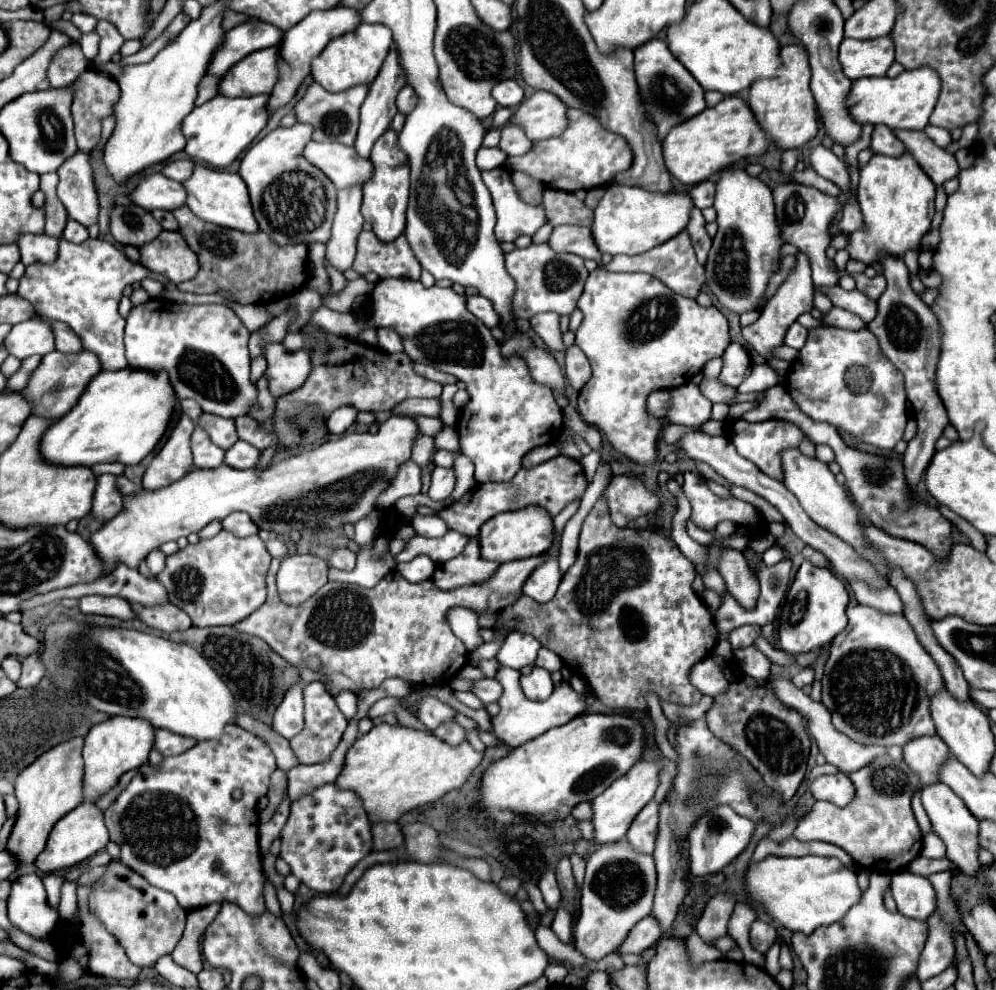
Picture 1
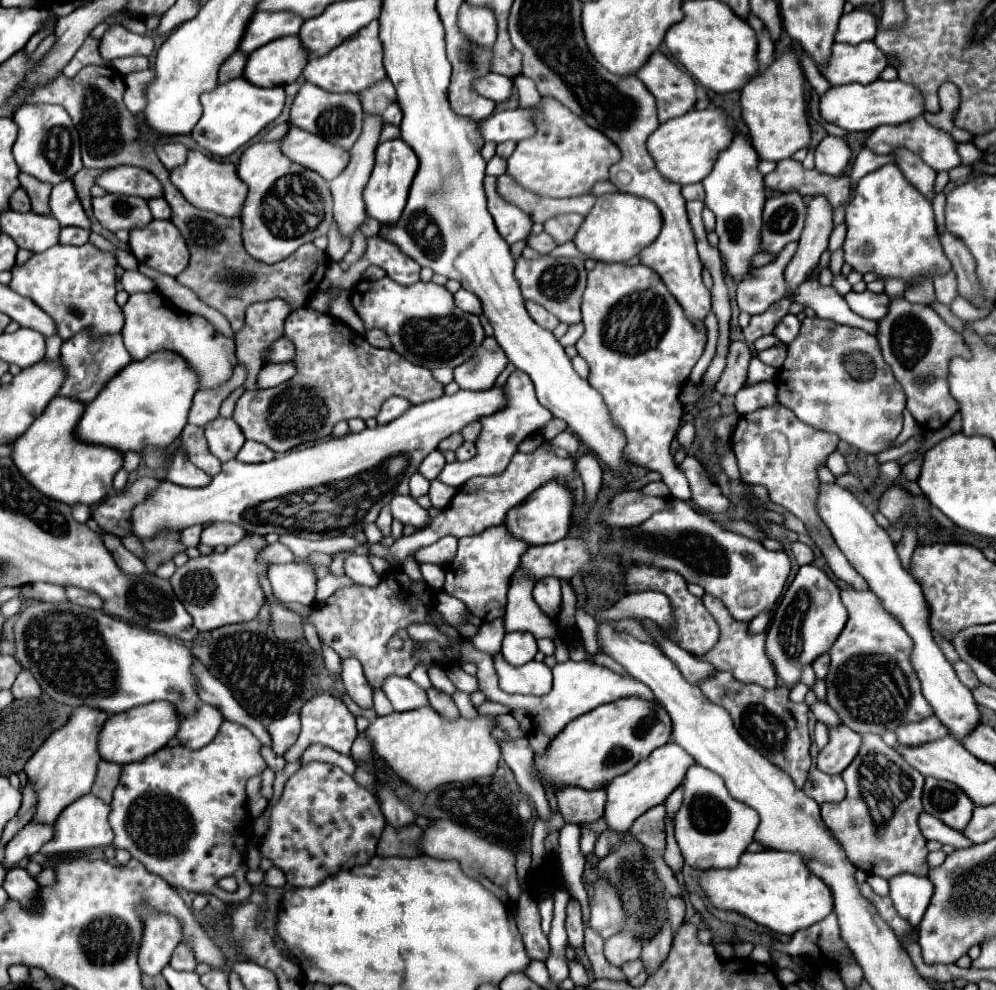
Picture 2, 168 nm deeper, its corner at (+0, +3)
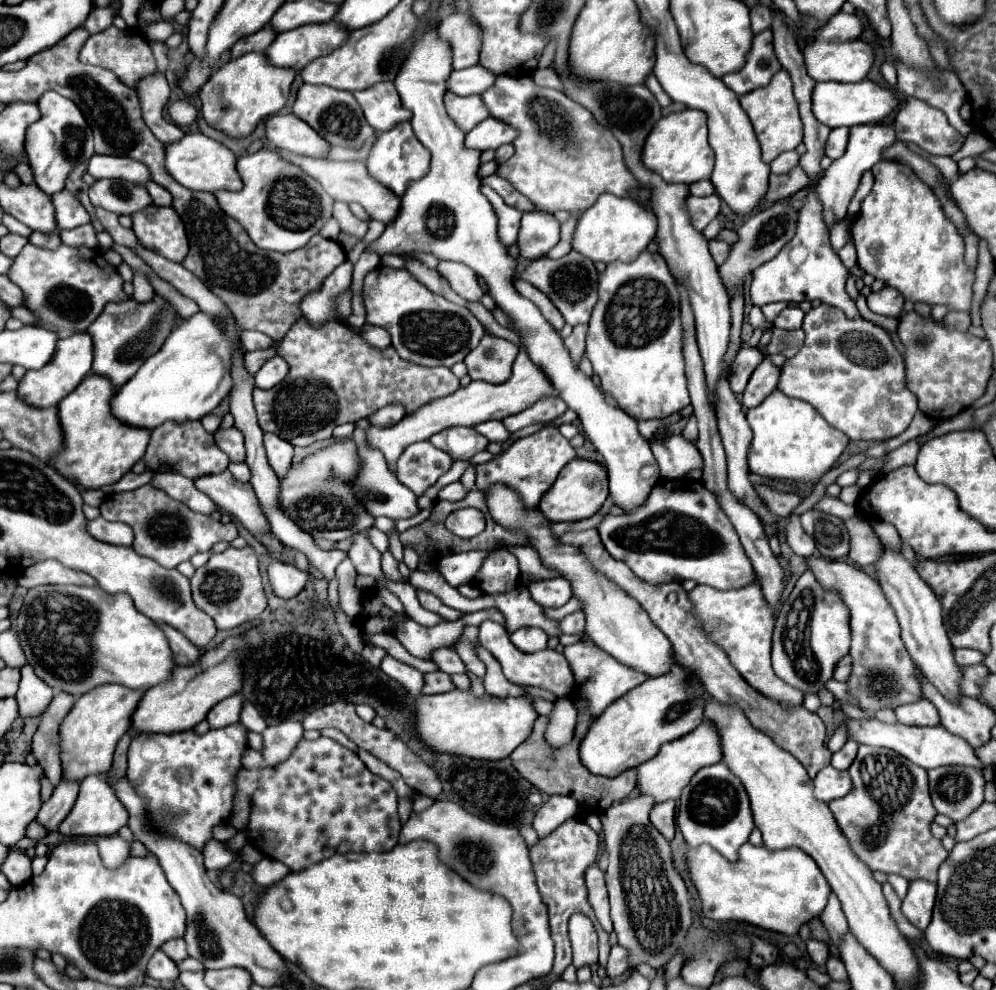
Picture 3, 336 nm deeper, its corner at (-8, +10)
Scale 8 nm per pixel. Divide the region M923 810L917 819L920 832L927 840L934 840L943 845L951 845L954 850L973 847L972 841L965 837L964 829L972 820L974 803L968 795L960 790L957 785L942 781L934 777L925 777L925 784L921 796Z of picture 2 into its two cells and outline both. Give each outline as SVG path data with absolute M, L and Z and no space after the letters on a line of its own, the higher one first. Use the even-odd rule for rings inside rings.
M925 777L921 796L923 810L956 831L964 832L972 820L974 803L957 785L934 777Z
M922 810L917 819L920 832L927 840L934 840L943 845L951 845L954 850L973 847L972 841L965 837L964 832L956 831L942 823L940 819Z

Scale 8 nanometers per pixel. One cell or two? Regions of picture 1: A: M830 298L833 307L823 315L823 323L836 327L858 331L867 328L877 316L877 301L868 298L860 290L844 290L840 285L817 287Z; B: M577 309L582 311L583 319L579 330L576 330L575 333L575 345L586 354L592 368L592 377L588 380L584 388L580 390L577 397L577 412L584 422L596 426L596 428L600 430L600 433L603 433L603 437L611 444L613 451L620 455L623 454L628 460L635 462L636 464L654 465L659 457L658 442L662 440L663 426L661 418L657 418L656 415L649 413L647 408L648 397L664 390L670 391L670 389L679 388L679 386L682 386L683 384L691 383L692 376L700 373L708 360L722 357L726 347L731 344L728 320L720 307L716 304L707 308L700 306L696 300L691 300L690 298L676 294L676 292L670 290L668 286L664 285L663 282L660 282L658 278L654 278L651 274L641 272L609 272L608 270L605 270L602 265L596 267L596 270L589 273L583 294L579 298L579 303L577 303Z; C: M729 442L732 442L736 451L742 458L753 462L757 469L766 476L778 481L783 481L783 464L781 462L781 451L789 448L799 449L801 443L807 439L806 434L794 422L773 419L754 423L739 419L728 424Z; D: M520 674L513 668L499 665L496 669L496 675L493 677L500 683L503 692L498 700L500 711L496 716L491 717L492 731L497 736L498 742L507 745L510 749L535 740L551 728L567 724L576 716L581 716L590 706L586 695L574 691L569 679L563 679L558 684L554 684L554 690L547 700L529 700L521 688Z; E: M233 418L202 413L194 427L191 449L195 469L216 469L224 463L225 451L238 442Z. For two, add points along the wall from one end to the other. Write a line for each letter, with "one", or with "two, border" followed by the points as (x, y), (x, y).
A: two, border (833, 306), (836, 305), (855, 313), (866, 325)
B: one
C: one
D: one
E: two, border (196, 424), (209, 437), (224, 451)

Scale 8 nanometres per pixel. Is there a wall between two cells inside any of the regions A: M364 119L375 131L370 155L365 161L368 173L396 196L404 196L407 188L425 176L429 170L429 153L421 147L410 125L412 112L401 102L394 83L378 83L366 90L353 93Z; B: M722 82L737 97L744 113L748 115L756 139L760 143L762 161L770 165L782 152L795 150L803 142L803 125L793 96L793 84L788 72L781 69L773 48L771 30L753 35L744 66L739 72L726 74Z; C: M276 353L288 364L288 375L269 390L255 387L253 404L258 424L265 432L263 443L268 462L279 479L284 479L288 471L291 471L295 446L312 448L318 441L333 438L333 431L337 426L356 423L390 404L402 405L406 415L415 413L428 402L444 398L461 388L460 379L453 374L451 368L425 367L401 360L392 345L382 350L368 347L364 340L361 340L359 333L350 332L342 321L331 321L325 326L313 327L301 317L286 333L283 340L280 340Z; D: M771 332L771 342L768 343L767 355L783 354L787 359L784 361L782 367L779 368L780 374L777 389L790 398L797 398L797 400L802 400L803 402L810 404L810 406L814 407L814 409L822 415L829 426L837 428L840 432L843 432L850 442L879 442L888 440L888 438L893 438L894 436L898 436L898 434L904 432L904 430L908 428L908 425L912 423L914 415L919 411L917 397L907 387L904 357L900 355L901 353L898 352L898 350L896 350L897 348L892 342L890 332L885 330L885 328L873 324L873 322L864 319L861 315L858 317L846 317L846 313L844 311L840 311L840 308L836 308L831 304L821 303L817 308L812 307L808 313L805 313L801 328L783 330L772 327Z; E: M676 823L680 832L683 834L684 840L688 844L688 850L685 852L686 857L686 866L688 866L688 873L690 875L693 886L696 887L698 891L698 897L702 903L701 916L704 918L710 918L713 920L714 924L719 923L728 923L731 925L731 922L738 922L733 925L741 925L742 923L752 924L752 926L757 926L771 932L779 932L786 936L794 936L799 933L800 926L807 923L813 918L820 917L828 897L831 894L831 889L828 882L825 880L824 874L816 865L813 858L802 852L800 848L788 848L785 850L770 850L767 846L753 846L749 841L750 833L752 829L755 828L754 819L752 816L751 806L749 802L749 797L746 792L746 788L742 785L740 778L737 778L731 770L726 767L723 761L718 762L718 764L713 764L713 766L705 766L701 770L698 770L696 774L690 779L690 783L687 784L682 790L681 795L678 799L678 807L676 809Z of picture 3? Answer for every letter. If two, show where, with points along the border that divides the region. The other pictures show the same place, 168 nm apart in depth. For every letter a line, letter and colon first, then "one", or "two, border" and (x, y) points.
A: two, border (408, 121), (400, 121), (376, 134)
B: two, border (781, 69), (768, 83), (756, 87), (739, 97)
C: two, border (265, 433), (275, 433), (294, 446)
D: two, border (801, 328), (804, 335), (802, 345), (795, 354), (787, 359)
E: two, border (749, 841), (746, 841), (738, 849), (737, 858), (733, 861), (706, 843), (688, 847)

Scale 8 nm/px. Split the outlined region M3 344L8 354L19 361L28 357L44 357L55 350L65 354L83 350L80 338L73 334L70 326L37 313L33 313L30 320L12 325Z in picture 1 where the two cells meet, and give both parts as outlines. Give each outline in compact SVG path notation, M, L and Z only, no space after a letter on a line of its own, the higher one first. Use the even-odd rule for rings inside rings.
M33 313L32 319L44 321L50 325L55 338L55 350L65 354L77 353L83 350L80 338L73 334L72 328L67 326L66 323L44 317L37 313Z
M37 319L12 325L3 344L8 354L15 356L19 361L28 357L44 357L55 351L55 338L50 325Z

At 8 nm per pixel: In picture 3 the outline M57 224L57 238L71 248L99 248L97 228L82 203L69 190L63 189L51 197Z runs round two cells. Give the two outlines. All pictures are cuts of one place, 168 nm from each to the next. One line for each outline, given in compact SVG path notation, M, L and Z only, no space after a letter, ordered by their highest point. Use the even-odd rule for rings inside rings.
M63 189L51 197L58 231L71 230L93 222L82 203L69 190Z
M94 222L71 228L71 230L62 230L57 232L57 238L60 243L71 248L85 247L89 250L99 248L98 240L96 240L97 228L92 228Z

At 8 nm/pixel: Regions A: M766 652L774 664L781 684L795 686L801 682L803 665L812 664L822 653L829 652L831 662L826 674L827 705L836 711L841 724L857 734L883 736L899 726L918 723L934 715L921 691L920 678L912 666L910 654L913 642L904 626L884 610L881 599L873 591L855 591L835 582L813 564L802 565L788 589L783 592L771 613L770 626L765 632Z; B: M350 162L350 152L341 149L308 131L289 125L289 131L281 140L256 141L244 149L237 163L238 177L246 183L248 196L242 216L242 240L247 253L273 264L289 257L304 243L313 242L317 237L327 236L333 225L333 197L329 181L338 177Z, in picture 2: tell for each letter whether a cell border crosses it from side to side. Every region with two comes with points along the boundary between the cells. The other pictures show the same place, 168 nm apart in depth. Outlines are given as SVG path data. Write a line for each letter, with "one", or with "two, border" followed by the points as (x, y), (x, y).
A: two, border (842, 586), (840, 588), (840, 600), (848, 616), (829, 651)
B: two, border (281, 140), (281, 150), (288, 157), (315, 170), (328, 182)

